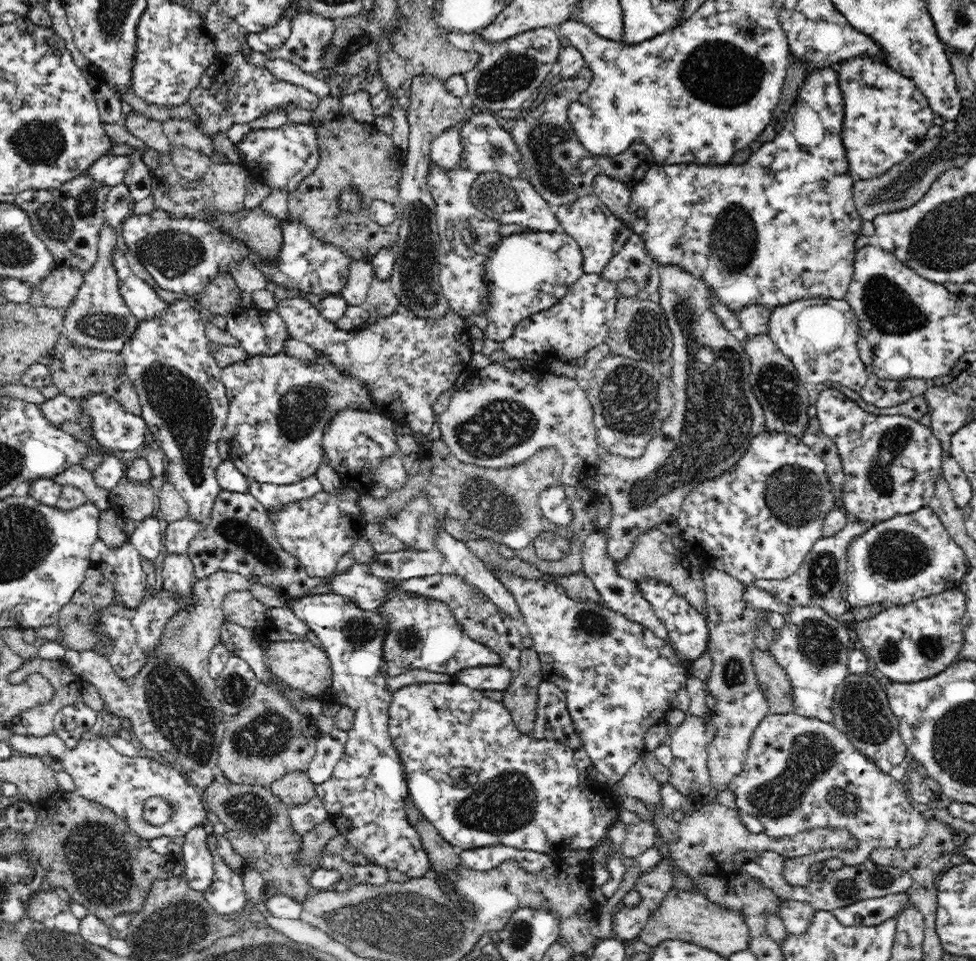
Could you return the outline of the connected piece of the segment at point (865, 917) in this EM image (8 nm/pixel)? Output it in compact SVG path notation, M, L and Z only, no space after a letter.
M900 892L861 900L844 908L831 910L831 913L844 926L876 926L889 918L896 918L904 908L907 908L907 904L907 892Z

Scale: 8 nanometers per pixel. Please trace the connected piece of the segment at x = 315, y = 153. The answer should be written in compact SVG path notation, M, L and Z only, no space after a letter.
M284 121L282 126L273 129L260 129L247 132L235 146L239 163L247 172L262 180L271 188L293 191L298 183L314 172L319 163L319 148L316 127L311 123L298 124Z

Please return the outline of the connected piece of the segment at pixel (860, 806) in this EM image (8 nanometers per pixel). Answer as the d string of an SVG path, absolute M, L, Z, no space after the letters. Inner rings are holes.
M791 713L791 714L768 714L755 729L753 733L749 750L747 751L747 758L745 759L745 766L743 772L738 774L736 778L730 781L727 786L728 790L734 792L736 796L736 804L738 810L741 813L755 816L764 826L763 833L771 838L780 837L794 837L796 834L804 833L807 831L814 831L815 829L843 829L846 830L852 837L858 839L858 845L852 852L844 852L844 849L840 849L838 856L843 863L848 866L856 866L862 864L869 858L871 850L877 848L888 849L908 849L912 848L921 842L925 841L928 836L929 830L927 822L921 812L916 811L910 803L910 796L907 792L905 781L895 780L891 778L888 773L884 773L878 769L874 761L870 761L864 754L860 754L858 749L849 742L849 739L832 723L822 722L814 718L805 718L804 716Z

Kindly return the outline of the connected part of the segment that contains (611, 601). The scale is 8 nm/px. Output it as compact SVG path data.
M605 529L592 532L584 539L584 546L582 546L583 558L583 573L594 583L596 590L600 593L601 602L603 604L629 618L631 621L637 622L647 629L657 634L663 641L671 642L668 636L667 628L662 624L662 621L654 612L653 606L642 596L642 593L637 589L637 583L623 576L617 571L615 564L616 560L607 556L607 534Z

